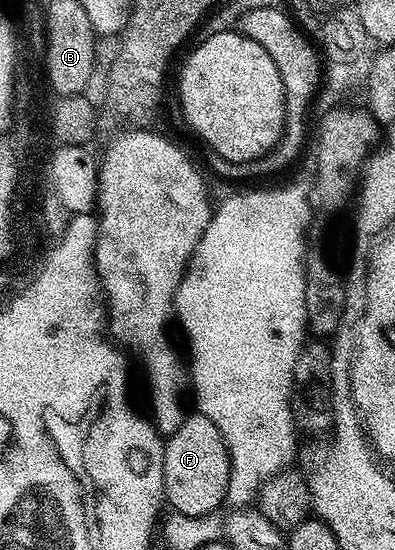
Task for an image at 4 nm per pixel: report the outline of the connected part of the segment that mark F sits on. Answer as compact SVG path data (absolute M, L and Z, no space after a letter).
M199 412L189 413L178 424L174 433L167 435L164 442L164 501L177 510L184 520L204 520L221 505L225 505L228 497L228 481L230 480L230 455L222 440L222 432L206 420Z

